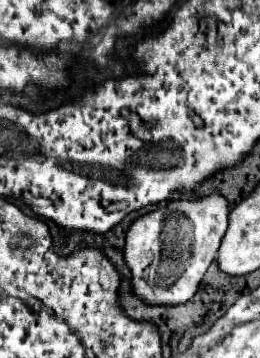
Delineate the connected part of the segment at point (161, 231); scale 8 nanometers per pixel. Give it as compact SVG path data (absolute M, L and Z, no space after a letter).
M212 193L202 199L170 201L166 207L160 207L158 211L152 211L136 219L128 229L126 247L124 247L124 261L126 261L126 267L130 269L130 285L132 285L134 297L138 297L144 305L150 305L150 307L168 307L168 305L188 303L196 295L206 269L216 259L226 227L228 227L228 201L220 193Z

